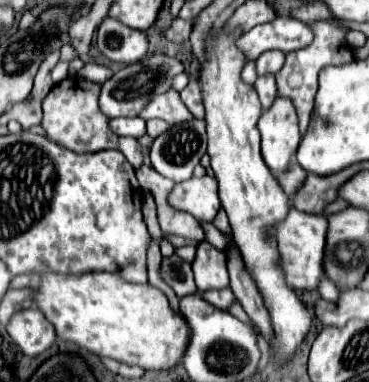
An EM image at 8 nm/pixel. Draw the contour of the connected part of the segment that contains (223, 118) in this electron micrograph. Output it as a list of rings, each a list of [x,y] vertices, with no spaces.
[[[221,28],[217,34],[207,38],[207,62],[201,64],[199,84],[203,92],[205,106],[205,122],[207,122],[207,138],[211,156],[211,168],[219,182],[219,200],[223,210],[229,216],[233,228],[233,240],[239,246],[239,252],[247,266],[251,268],[251,276],[265,300],[265,306],[271,314],[271,324],[275,330],[273,352],[281,358],[281,362],[289,360],[297,346],[305,340],[313,314],[301,304],[293,288],[285,284],[285,276],[277,266],[279,252],[275,250],[275,240],[269,236],[269,230],[275,222],[283,220],[289,212],[289,198],[281,190],[277,178],[271,170],[267,170],[261,150],[259,150],[259,130],[257,120],[263,112],[259,106],[259,98],[251,84],[245,84],[241,78],[241,70],[245,66],[243,52],[235,46],[235,38],[239,38],[243,30],[227,30]]]

